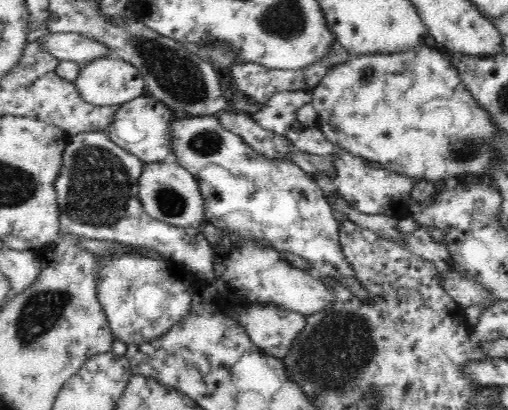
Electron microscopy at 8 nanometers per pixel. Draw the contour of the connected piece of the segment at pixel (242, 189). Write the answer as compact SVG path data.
M217 114L208 116L174 117L169 126L174 159L188 170L198 182L204 199L204 217L216 228L230 229L242 239L270 243L283 253L290 251L306 259L321 277L342 282L356 297L367 303L369 293L354 276L346 260L339 239L339 222L332 211L327 196L314 176L306 173L291 160L271 160L248 147L242 137L226 130Z

